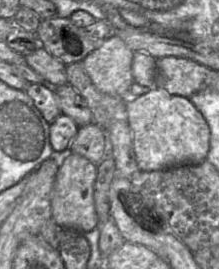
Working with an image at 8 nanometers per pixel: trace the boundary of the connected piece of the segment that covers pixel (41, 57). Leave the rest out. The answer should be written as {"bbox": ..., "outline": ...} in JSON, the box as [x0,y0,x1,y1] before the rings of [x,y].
{"bbox":[24,46,67,87],"outline":[[[42,46],[24,56],[26,64],[40,74],[45,83],[57,87],[67,83],[66,65]]]}

